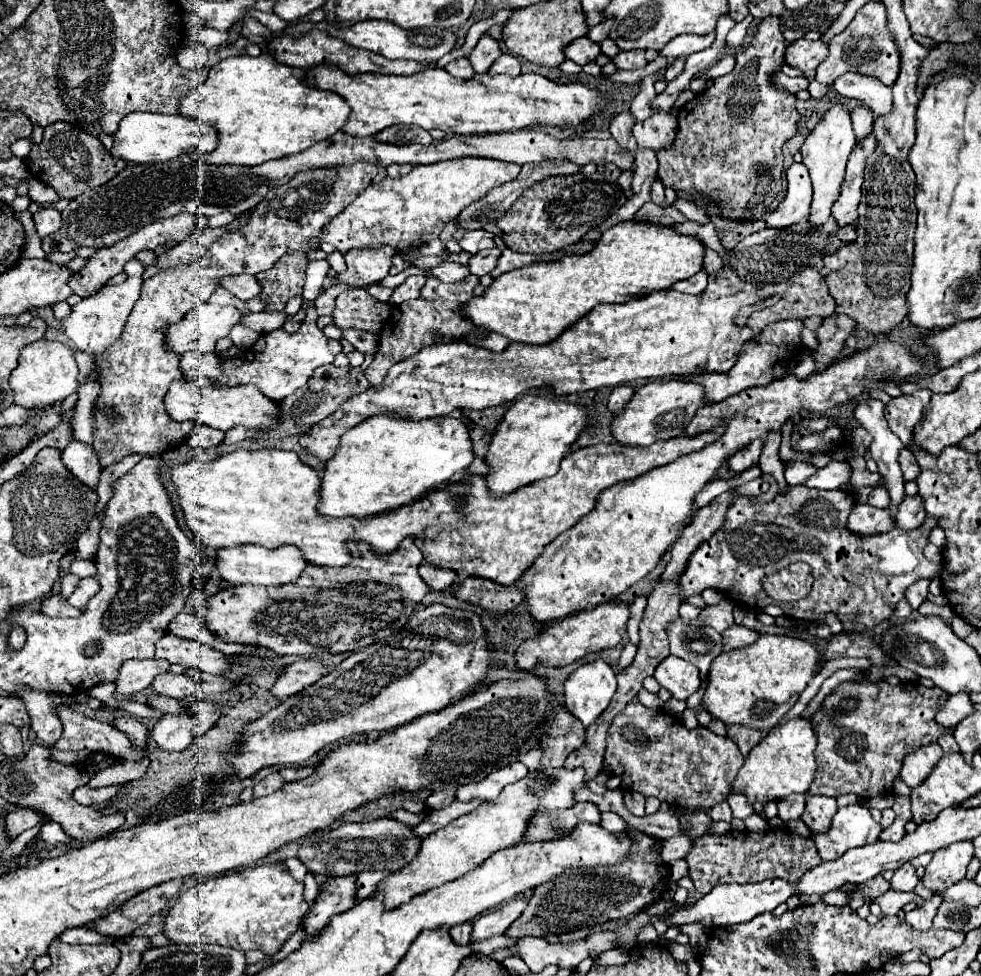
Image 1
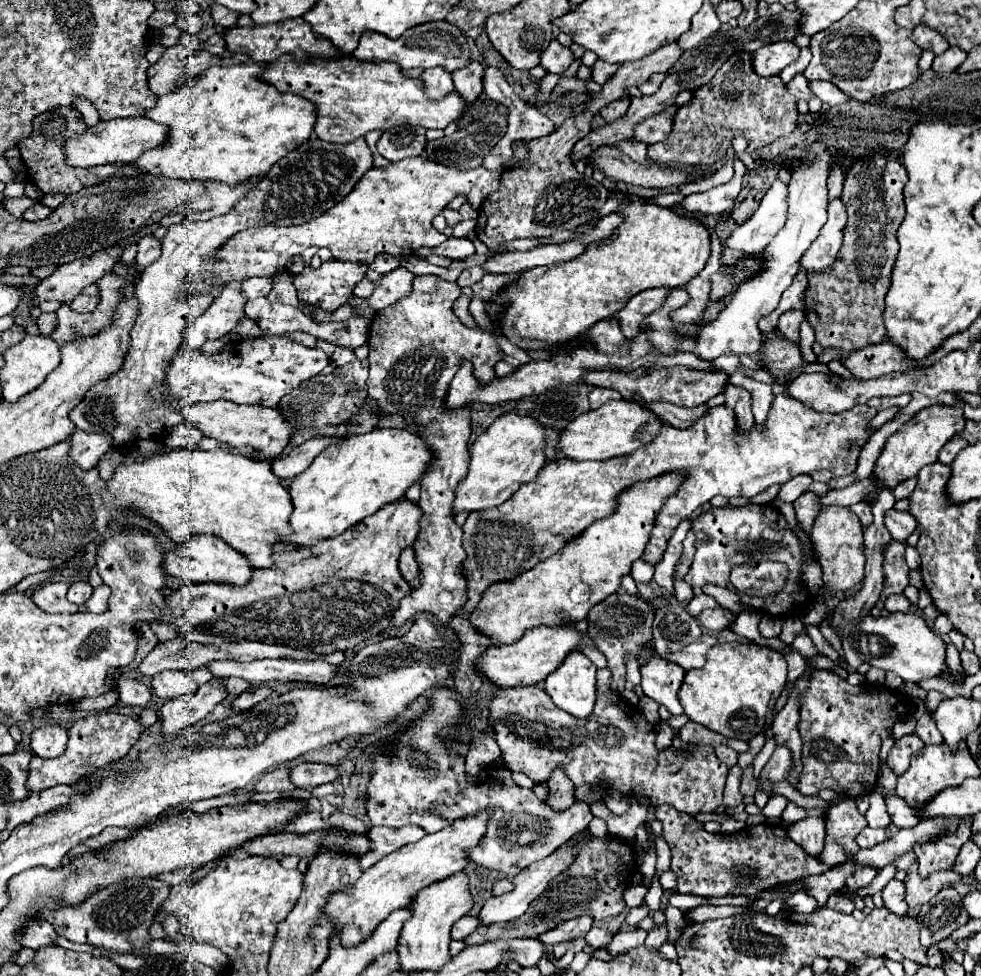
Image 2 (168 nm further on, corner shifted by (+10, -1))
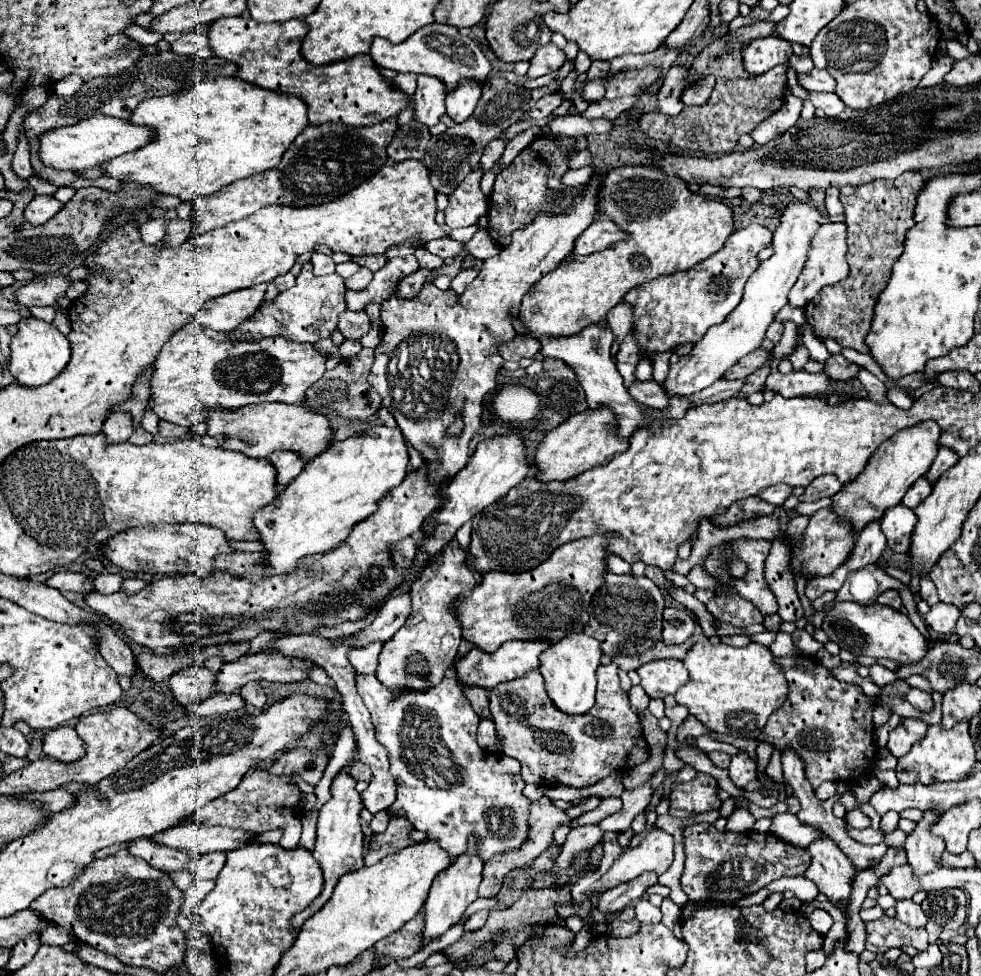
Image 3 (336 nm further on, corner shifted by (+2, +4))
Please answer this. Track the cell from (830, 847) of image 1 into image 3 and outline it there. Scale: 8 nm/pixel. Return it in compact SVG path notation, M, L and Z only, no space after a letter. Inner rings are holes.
M860 809L848 811L846 819L848 819L848 825L854 827L854 829L866 829L866 827L870 827L870 819Z

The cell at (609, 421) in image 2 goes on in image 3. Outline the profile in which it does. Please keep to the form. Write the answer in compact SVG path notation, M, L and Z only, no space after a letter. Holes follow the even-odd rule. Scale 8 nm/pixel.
M608 409L598 411L584 411L572 415L568 421L560 423L556 429L550 429L544 439L538 443L532 465L538 469L536 479L540 481L566 481L576 475L582 475L584 471L604 465L608 459L612 459L616 453L624 451L628 447L628 439L620 439L614 425L614 415Z

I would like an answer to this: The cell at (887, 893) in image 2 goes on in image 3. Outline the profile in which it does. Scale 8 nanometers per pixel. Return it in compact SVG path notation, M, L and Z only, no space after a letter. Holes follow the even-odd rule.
M904 899L896 903L896 911L898 911L898 919L910 927L924 927L926 925L926 915L922 911L922 907L918 903L914 903L912 899Z

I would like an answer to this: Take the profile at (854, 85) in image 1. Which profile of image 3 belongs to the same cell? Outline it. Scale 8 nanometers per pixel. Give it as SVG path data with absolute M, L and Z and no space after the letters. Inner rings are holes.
M812 69L810 73L800 73L798 83L810 93L812 91L828 93L828 91L834 91L834 87L836 87L836 81L832 79L832 75L828 75L828 71L820 71L820 69Z

